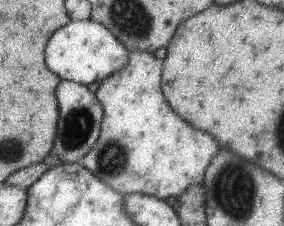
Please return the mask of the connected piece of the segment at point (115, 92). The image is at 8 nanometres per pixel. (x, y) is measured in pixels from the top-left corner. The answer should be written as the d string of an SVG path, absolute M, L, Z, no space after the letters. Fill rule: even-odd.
M129 51L125 65L105 76L93 93L102 107L104 120L99 124L95 143L79 162L86 170L121 195L140 193L162 200L177 197L187 186L201 184L206 162L212 158L212 154L216 154L218 144L212 136L192 128L170 110L160 92L160 60L156 60L152 53ZM108 120L114 126L120 124L120 140L116 140Z

